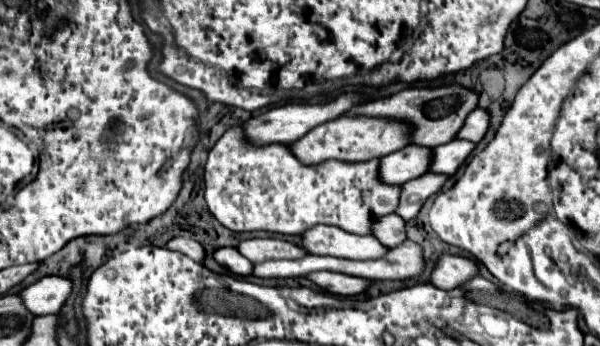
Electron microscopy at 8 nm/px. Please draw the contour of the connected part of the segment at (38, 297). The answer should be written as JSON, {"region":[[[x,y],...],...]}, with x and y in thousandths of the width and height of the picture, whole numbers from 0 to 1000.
{"region":[[[75,798],[58,821],[38,832],[28,855],[38,867],[38,884],[55,913],[95,908],[118,850],[118,815],[102,798]]]}

